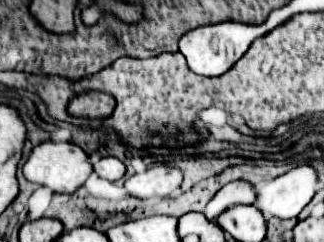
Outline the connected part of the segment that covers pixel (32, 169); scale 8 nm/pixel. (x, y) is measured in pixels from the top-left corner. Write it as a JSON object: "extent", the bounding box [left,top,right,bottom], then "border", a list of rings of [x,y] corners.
{"extent":[22,141,92,193],"border":[[[42,141],[40,145],[36,145],[32,149],[22,171],[28,181],[38,183],[38,185],[46,185],[54,193],[74,193],[78,187],[82,187],[86,183],[88,175],[92,173],[92,165],[90,165],[84,149],[80,149],[78,145],[74,145],[70,141],[60,141],[60,143]]]}

